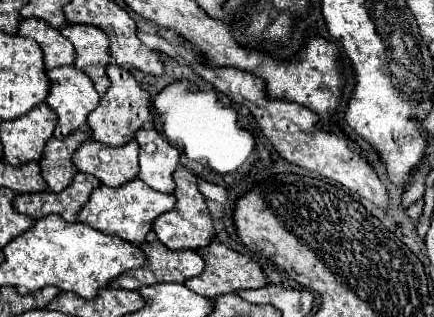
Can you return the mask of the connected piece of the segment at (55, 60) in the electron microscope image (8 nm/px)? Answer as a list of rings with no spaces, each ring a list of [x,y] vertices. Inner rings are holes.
[[[22,19],[18,27],[20,37],[30,37],[38,41],[44,51],[44,67],[54,69],[62,65],[72,65],[76,59],[76,51],[72,43],[46,21],[40,19]]]

